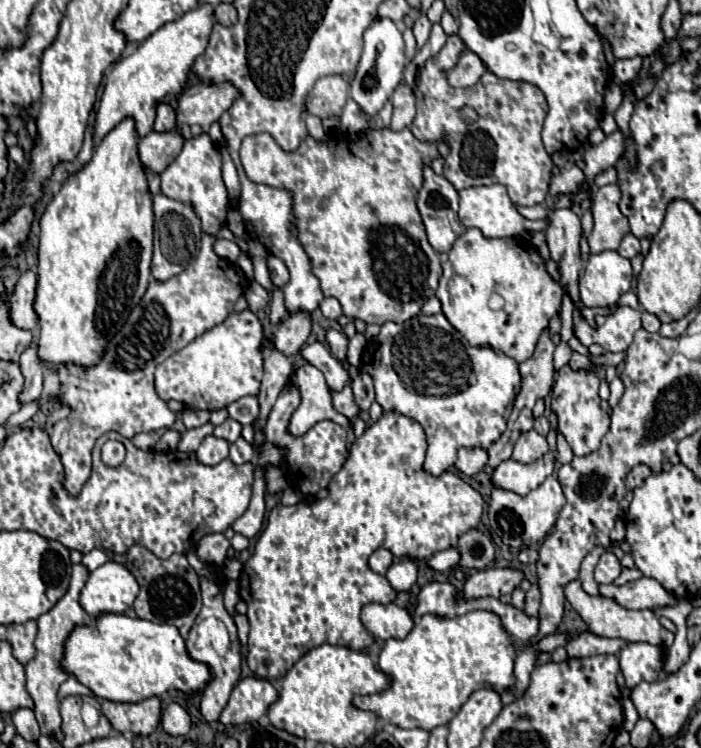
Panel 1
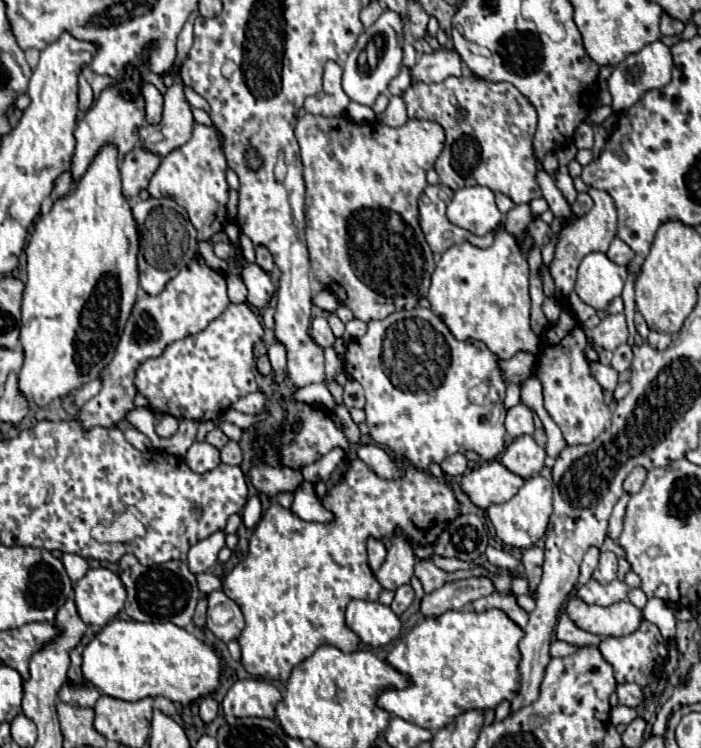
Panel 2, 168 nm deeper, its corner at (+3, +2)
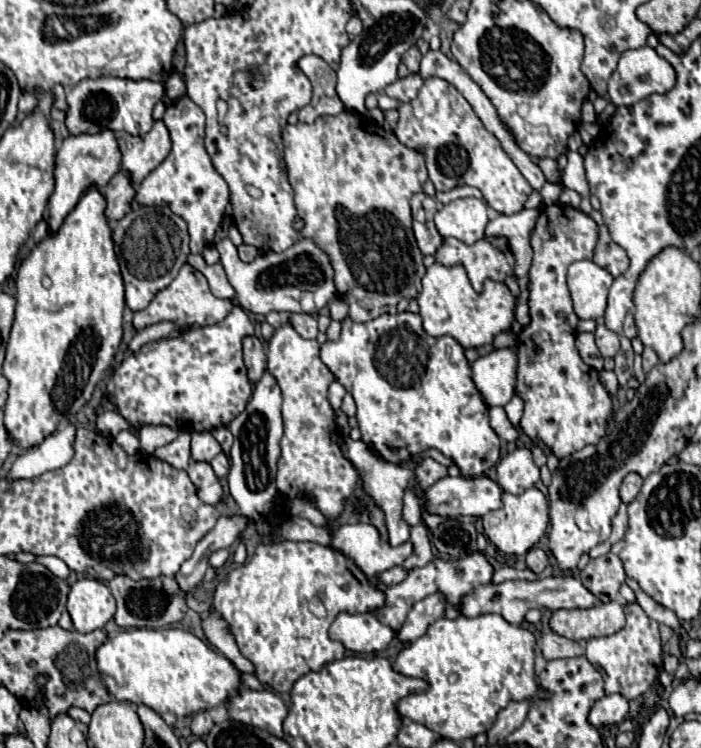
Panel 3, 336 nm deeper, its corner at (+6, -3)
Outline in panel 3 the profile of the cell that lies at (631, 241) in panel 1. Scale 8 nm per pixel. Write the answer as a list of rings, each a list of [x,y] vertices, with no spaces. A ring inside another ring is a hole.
[[[598,222],[600,228],[600,240],[594,252],[594,262],[602,268],[606,268],[614,278],[624,274],[628,270],[628,256],[626,252],[610,238],[604,222]]]

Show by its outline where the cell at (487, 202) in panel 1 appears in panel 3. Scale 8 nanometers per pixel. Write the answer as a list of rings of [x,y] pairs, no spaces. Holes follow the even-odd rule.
[[[462,198],[446,204],[434,218],[438,232],[448,238],[454,236],[466,244],[474,244],[484,238],[488,224],[488,212],[482,200]]]

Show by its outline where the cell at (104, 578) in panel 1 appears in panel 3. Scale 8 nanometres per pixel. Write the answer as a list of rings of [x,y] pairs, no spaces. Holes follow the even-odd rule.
[[[82,578],[70,588],[66,608],[78,632],[92,632],[104,628],[106,622],[114,618],[116,602],[104,582]]]

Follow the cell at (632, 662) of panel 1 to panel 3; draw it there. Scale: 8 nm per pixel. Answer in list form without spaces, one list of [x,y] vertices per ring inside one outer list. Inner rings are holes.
[[[624,604],[626,610],[626,626],[604,638],[590,638],[586,642],[586,658],[600,668],[604,676],[606,694],[622,694],[628,700],[642,696],[658,678],[658,670],[662,668],[662,644],[660,644],[660,630],[658,622],[648,618],[644,610],[634,604]]]

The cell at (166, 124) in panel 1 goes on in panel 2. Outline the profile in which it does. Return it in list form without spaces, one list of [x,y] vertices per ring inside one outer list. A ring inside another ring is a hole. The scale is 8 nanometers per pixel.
[[[141,85],[141,97],[145,101],[145,119],[151,125],[159,125],[163,111],[163,95],[155,85]]]

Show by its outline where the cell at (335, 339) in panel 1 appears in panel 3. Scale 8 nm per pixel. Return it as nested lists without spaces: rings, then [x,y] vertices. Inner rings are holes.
[[[290,314],[290,322],[302,338],[316,338],[318,336],[318,322],[310,314]]]

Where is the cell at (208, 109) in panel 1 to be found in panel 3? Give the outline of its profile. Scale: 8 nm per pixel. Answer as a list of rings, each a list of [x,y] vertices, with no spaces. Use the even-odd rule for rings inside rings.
[[[156,120],[152,130],[142,136],[142,148],[140,150],[126,150],[126,134],[118,136],[120,150],[122,150],[122,168],[132,174],[132,182],[140,184],[142,178],[146,178],[170,152],[172,140],[168,134],[168,128],[162,120]]]

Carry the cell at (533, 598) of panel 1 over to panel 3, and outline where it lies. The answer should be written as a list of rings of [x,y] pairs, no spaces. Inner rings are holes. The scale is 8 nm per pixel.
[[[532,548],[532,550],[526,554],[526,566],[528,566],[532,572],[540,574],[540,572],[548,566],[548,556],[546,556],[546,552],[540,550],[540,548]]]

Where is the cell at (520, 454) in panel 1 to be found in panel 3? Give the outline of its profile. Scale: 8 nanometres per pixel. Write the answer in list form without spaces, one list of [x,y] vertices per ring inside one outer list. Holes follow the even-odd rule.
[[[518,446],[508,452],[496,464],[496,472],[498,484],[510,494],[522,494],[540,480],[540,468],[534,464],[532,452],[526,446]]]

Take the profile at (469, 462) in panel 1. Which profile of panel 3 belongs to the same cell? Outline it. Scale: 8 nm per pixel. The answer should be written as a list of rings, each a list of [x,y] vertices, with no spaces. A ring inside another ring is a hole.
[[[424,458],[414,470],[416,470],[416,480],[422,484],[422,488],[430,488],[434,482],[448,476],[448,468],[432,458]]]

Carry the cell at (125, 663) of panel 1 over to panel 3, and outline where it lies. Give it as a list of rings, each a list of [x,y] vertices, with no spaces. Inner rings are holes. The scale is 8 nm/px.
[[[178,628],[122,630],[96,650],[96,662],[112,698],[146,704],[158,714],[168,710],[178,718],[226,702],[230,692],[240,686],[240,672],[228,658],[216,654],[194,634]]]

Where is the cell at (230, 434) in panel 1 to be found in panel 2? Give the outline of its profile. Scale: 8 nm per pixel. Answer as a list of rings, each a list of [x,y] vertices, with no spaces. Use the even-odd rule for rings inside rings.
[[[213,429],[211,433],[207,433],[205,441],[207,441],[207,443],[211,443],[213,447],[217,447],[217,449],[223,449],[223,447],[225,447],[225,443],[227,443],[229,439],[225,437],[225,433],[223,433],[221,429]]]

